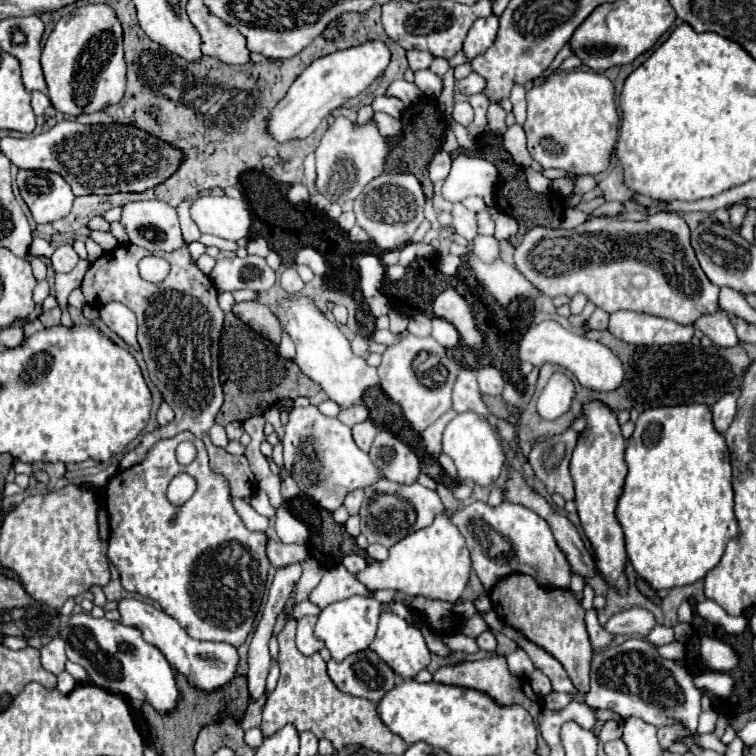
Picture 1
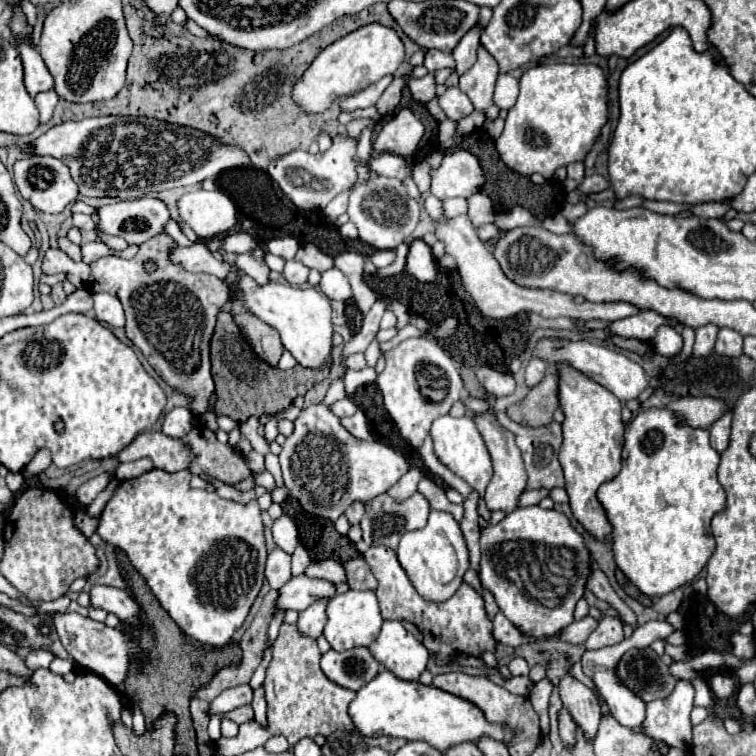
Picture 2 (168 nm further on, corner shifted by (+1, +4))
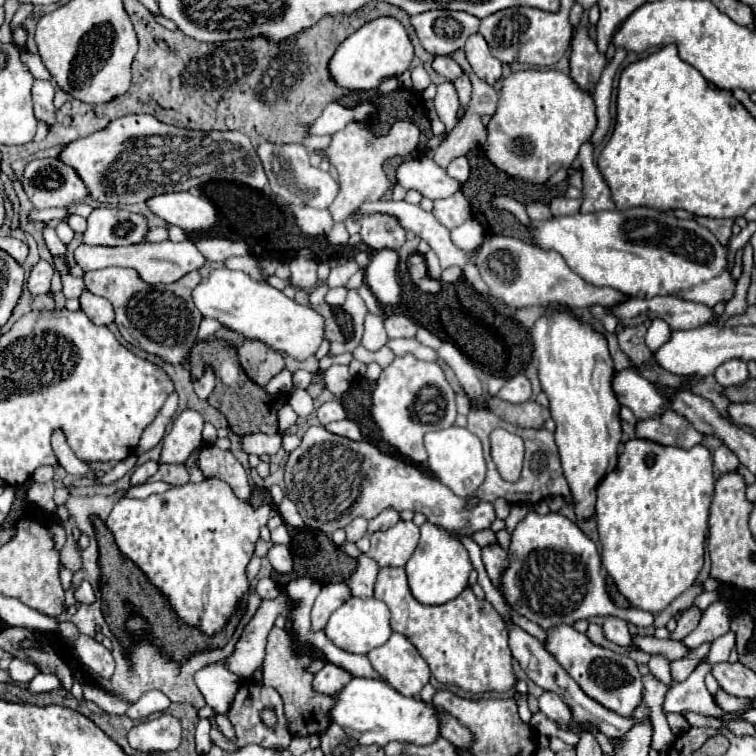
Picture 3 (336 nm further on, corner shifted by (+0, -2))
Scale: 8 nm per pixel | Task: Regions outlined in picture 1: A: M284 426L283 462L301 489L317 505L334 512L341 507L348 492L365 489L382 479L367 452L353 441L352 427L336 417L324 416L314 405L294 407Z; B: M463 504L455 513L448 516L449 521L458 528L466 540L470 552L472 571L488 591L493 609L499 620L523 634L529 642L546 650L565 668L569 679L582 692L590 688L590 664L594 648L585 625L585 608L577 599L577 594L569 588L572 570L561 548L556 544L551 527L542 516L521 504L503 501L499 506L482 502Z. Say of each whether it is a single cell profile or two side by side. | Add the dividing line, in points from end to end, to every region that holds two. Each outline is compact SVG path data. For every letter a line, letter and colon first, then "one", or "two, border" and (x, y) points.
A: one
B: two, border (568, 588), (544, 586), (528, 572), (513, 571), (503, 575), (490, 588), (490, 591)

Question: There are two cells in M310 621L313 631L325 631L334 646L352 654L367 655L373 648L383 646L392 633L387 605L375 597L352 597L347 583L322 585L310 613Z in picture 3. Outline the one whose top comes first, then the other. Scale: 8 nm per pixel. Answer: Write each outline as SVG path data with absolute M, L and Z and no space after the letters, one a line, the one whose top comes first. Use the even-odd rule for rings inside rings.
M347 583L322 585L322 590L320 590L310 613L311 629L313 631L324 631L329 617L351 597Z
M351 597L329 617L324 631L328 640L341 650L367 655L373 648L383 646L391 637L390 613L387 605L375 597Z

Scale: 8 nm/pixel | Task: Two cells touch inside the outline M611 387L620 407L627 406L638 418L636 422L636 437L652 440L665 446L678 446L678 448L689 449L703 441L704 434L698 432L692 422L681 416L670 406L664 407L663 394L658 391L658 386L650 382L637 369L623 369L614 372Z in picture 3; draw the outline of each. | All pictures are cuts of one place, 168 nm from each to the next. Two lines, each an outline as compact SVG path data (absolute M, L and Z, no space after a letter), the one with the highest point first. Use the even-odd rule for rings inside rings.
M637 369L614 372L611 387L620 407L627 406L638 421L659 417L665 411L663 394Z
M670 406L659 417L636 422L636 437L652 440L665 446L689 449L703 441L704 434L698 432L692 422L681 416Z

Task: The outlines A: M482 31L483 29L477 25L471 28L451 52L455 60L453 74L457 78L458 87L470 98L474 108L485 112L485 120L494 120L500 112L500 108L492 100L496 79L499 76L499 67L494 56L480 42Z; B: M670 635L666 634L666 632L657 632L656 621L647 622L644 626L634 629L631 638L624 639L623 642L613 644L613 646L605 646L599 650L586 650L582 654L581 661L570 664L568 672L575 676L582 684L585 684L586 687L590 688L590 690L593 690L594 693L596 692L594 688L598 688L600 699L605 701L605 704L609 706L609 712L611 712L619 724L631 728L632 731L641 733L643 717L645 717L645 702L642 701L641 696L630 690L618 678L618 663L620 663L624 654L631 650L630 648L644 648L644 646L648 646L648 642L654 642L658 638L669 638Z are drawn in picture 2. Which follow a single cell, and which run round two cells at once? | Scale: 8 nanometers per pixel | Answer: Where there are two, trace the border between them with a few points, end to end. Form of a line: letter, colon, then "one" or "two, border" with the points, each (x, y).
A: two, border (480, 42), (477, 45), (476, 58), (473, 64), (457, 78)
B: two, border (581, 661), (583, 673), (595, 686)

